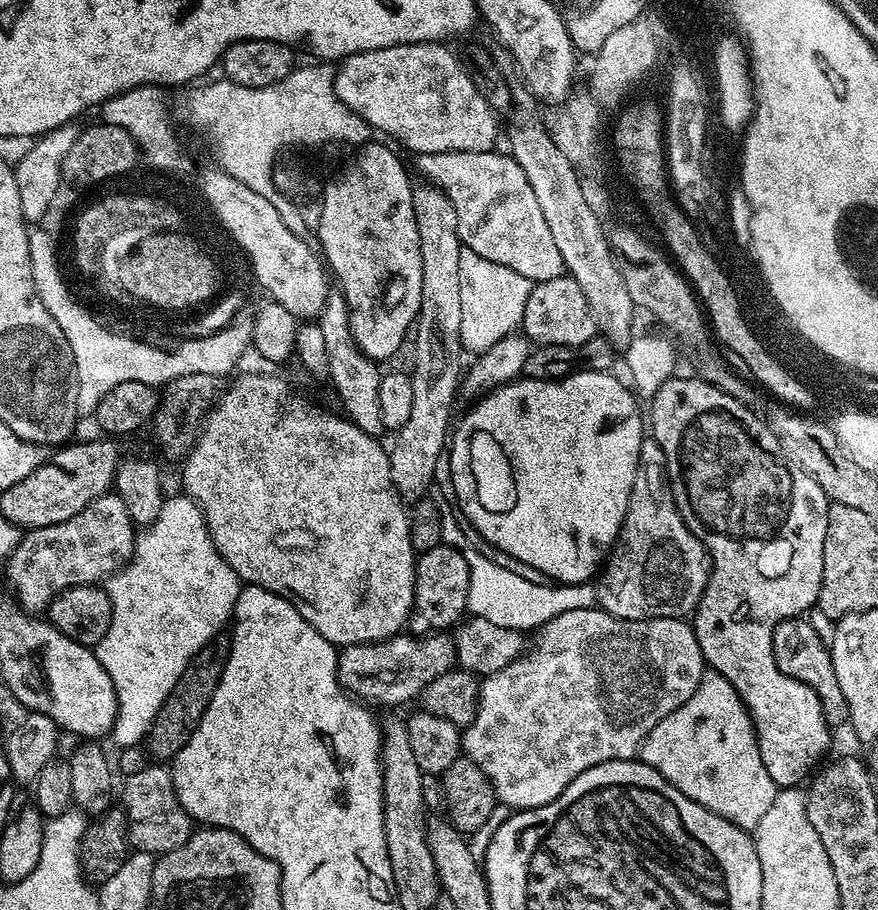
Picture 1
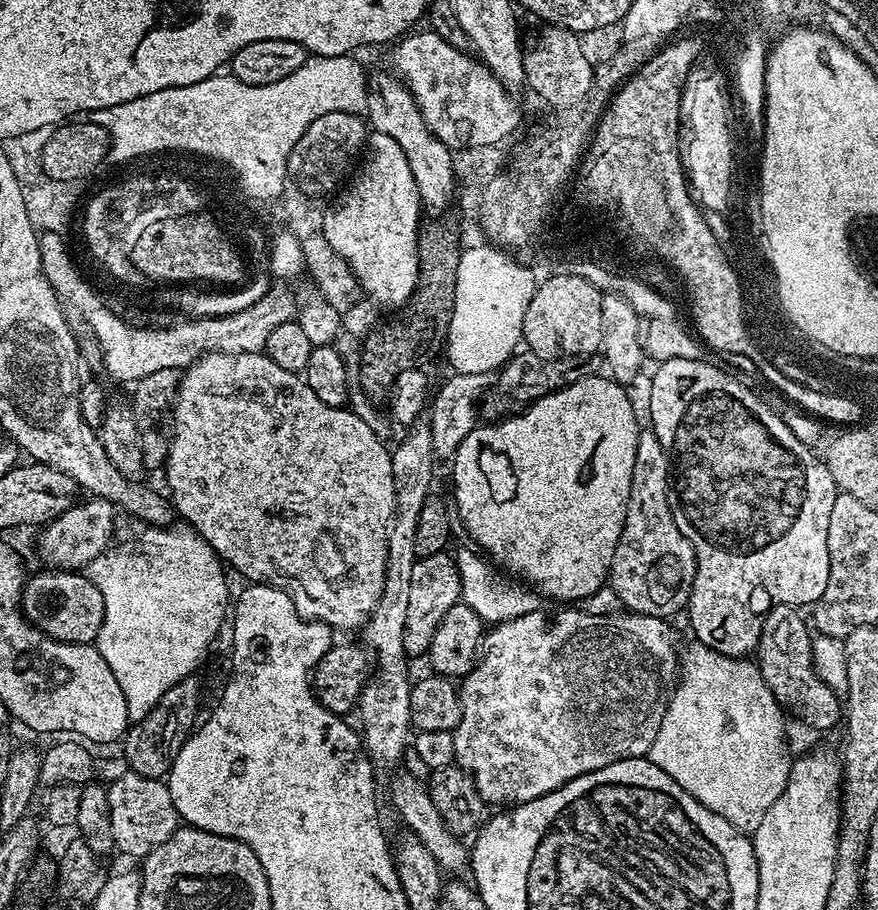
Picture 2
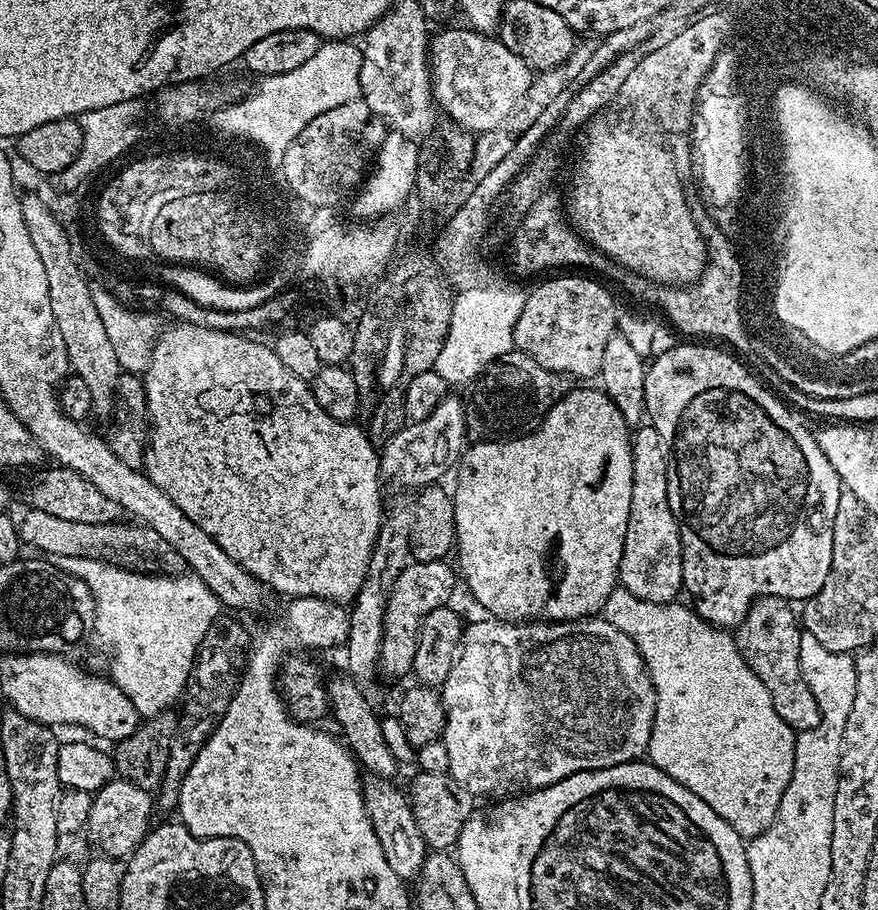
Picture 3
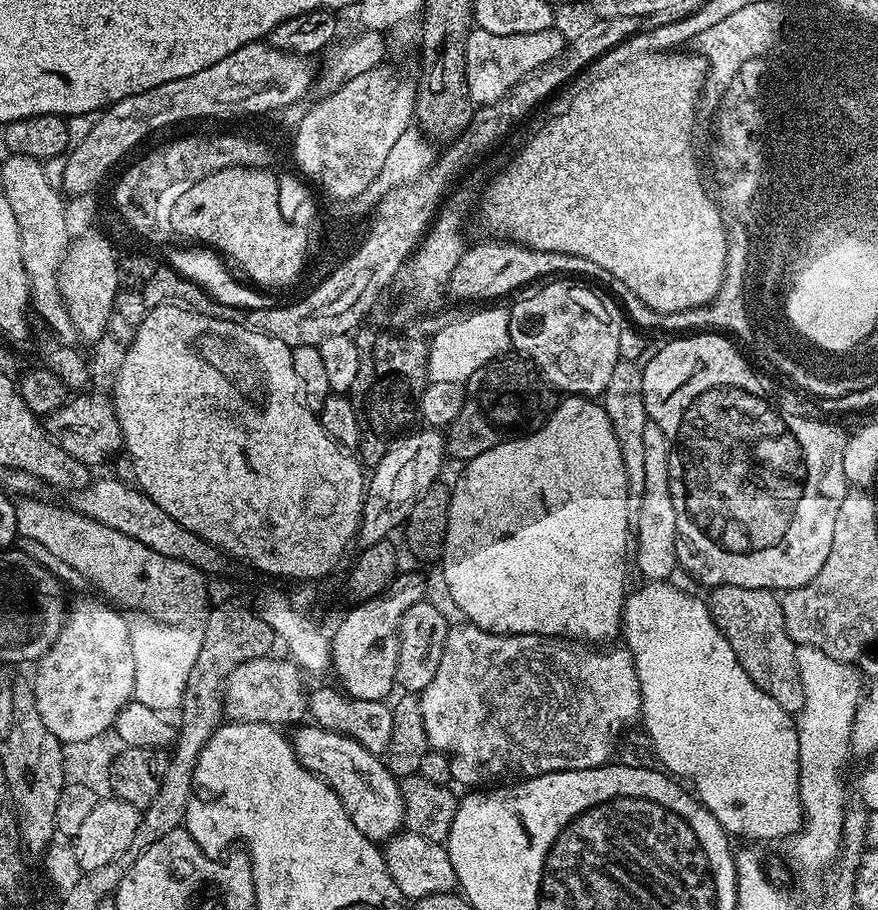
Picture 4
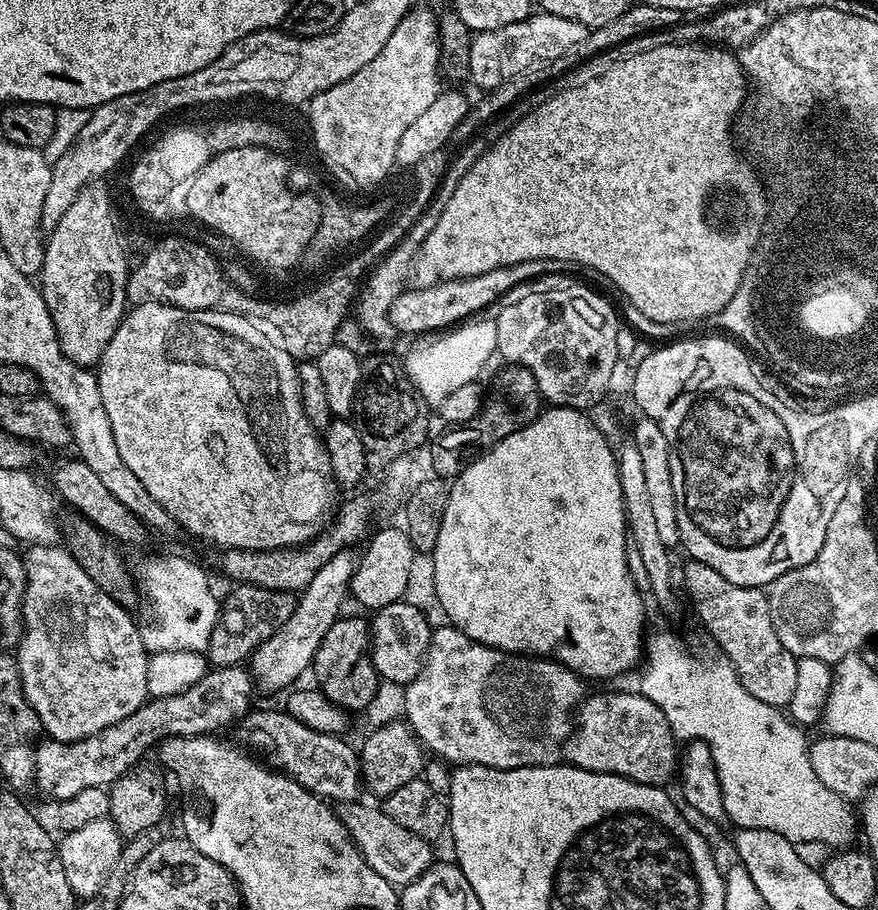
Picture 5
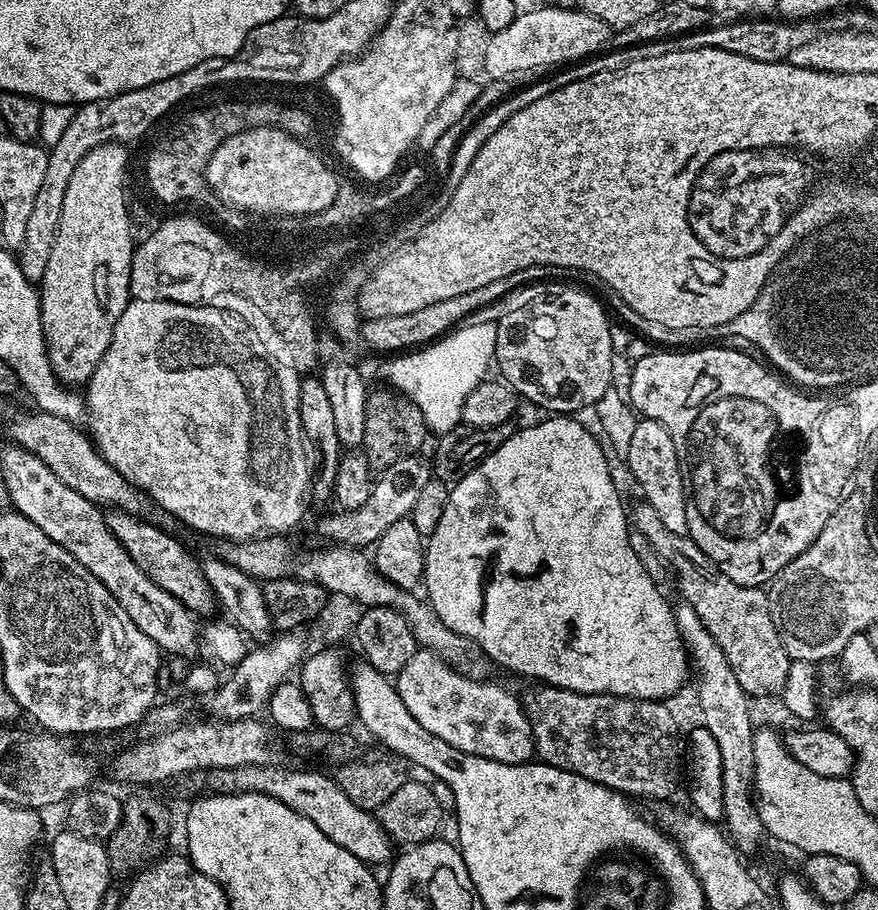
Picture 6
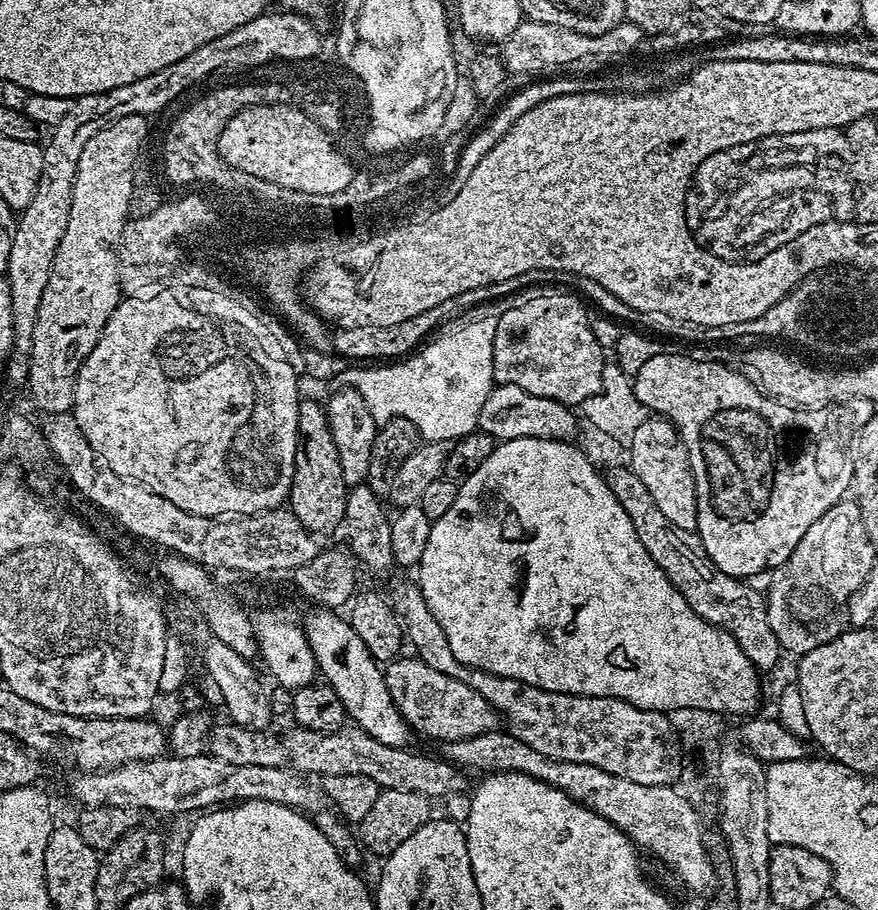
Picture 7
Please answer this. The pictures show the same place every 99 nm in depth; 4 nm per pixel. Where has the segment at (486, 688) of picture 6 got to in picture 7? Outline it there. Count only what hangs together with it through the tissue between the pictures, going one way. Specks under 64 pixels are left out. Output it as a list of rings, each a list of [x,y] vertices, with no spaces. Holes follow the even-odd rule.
[[[401,655],[384,668],[384,681],[394,706],[413,733],[420,735],[421,732],[432,740],[447,742],[474,738],[497,727],[498,714],[489,706],[486,698],[482,698],[482,694],[446,674],[438,674],[434,666],[426,666],[426,662],[408,656]]]

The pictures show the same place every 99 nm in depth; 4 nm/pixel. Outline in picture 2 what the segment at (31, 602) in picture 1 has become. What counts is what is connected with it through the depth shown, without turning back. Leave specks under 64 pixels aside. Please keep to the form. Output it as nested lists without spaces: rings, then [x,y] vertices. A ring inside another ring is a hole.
[[[95,498],[85,499],[83,502],[77,502],[72,507],[59,516],[57,520],[52,520],[43,525],[40,536],[40,556],[45,560],[47,567],[52,570],[84,570],[98,554],[108,551],[112,540],[112,527],[116,524],[117,509],[108,500],[98,500]]]

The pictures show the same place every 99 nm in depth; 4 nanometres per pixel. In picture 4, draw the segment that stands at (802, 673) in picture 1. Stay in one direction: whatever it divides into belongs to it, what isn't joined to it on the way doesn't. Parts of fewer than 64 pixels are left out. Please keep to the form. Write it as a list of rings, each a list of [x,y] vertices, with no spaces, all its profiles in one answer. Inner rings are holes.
[[[719,584],[711,589],[706,603],[718,630],[730,642],[742,670],[750,674],[752,681],[782,710],[798,714],[804,705],[802,682],[798,674],[796,650],[798,645],[786,634],[786,622],[782,618],[780,596],[767,588],[743,588]]]

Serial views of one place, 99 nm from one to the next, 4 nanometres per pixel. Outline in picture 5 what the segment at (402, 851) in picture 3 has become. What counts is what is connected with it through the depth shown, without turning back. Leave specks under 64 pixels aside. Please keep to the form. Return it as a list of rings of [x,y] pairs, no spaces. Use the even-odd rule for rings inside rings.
[[[279,707],[258,708],[249,711],[248,715],[239,721],[237,727],[240,729],[237,730],[235,739],[245,749],[257,748],[261,752],[259,755],[275,771],[284,773],[325,801],[352,802],[359,797],[356,795],[362,792],[360,758],[357,749],[351,748],[343,740],[345,738],[343,735],[318,733]]]

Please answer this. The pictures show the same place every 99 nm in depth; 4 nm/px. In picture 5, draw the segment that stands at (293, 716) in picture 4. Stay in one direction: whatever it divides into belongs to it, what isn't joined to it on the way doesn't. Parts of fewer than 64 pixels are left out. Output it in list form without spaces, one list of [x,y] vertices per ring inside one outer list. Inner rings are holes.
[[[216,666],[211,670],[205,671],[200,680],[197,680],[194,686],[190,686],[186,690],[180,691],[173,696],[158,696],[149,699],[138,710],[134,710],[134,714],[130,714],[126,718],[122,718],[122,722],[114,722],[114,726],[106,726],[106,730],[98,730],[98,734],[90,734],[81,740],[53,740],[51,738],[44,738],[44,741],[39,745],[35,745],[34,751],[36,754],[36,767],[34,769],[34,788],[35,791],[40,791],[42,795],[49,796],[52,802],[59,802],[66,798],[74,798],[74,794],[78,794],[82,790],[90,790],[91,788],[108,788],[118,778],[122,778],[122,774],[126,774],[132,769],[135,764],[141,763],[145,759],[144,756],[148,751],[155,749],[157,745],[168,739],[169,736],[211,736],[213,734],[220,734],[224,727],[233,720],[239,722],[248,715],[252,704],[252,692],[254,693],[254,681],[250,675],[249,669],[244,666]]]

